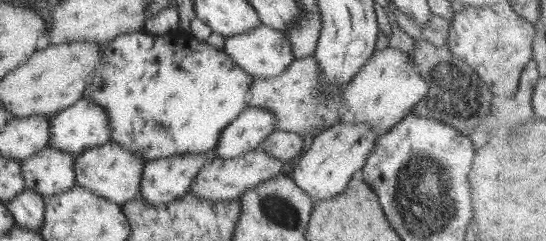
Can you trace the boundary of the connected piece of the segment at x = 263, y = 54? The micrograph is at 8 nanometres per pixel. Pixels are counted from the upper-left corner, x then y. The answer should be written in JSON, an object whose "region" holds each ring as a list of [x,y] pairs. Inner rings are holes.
{"region":[[[260,24],[249,32],[225,38],[224,51],[230,59],[254,78],[276,77],[294,61],[294,51],[284,32]]]}

